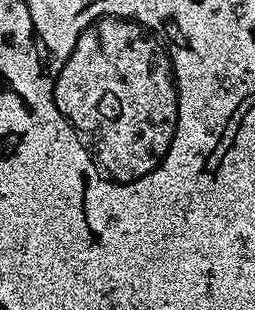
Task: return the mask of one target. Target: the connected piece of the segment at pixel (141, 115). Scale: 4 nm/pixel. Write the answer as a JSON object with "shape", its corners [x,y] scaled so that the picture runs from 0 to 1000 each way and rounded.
{"shape":[[[396,52],[302,126],[294,161],[278,161],[247,226],[231,226],[208,310],[224,323],[224,352],[271,384],[271,400],[302,423],[400,558],[471,571],[475,529],[580,510],[600,452],[659,458],[686,445],[694,245],[675,229],[659,165],[616,106],[565,90],[533,65]]]}

